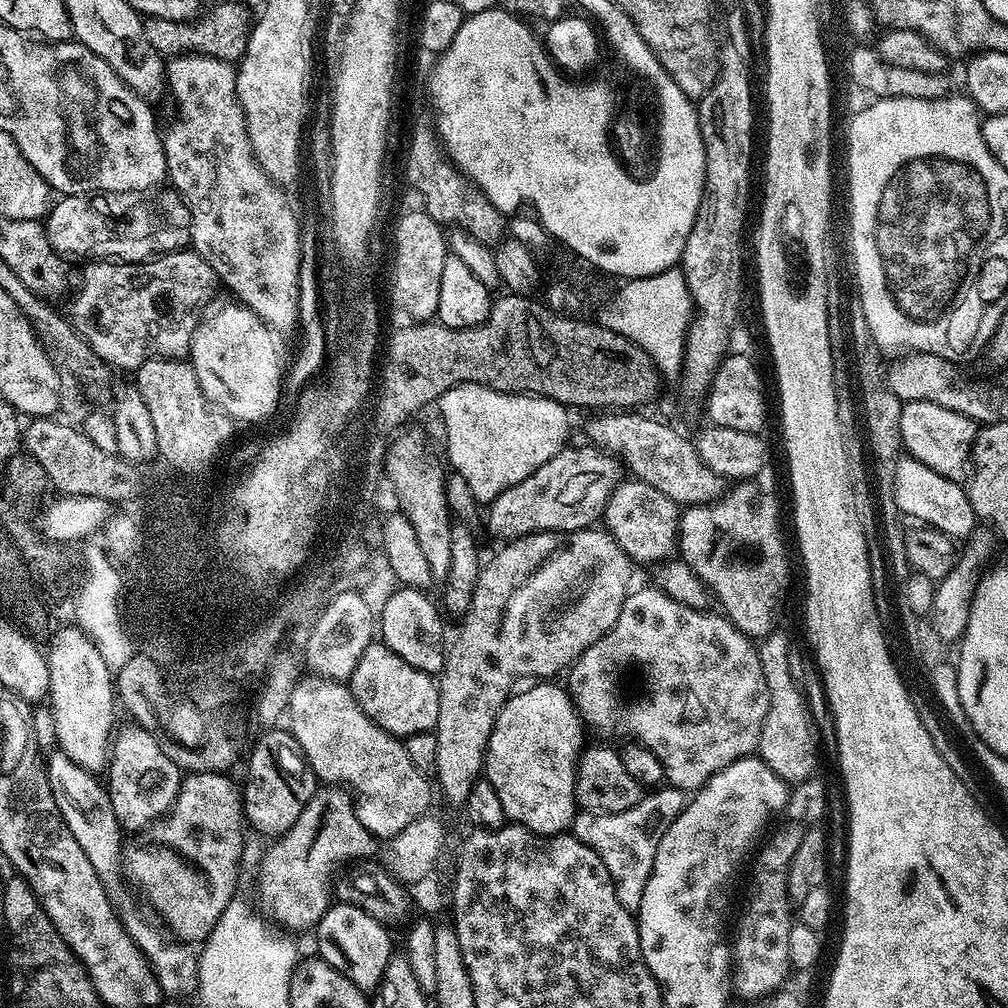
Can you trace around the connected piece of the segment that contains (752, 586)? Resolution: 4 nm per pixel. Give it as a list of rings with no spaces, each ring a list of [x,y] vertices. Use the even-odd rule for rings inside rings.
[[[740,482],[735,485],[736,489],[725,491],[723,495],[712,501],[711,504],[697,504],[683,509],[680,518],[680,534],[678,537],[678,552],[683,560],[702,578],[702,582],[707,588],[712,589],[713,597],[721,604],[723,615],[731,620],[732,625],[738,631],[744,633],[749,638],[763,638],[769,636],[771,632],[777,631],[776,619],[780,616],[780,603],[784,600],[784,587],[788,584],[788,556],[784,553],[784,540],[780,537],[780,508],[776,505],[776,500],[768,492],[763,492],[756,482]]]

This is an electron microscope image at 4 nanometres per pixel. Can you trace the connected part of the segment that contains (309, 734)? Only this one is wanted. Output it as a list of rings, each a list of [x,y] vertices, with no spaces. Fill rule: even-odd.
[[[316,682],[320,684],[301,683],[292,690],[286,717],[292,725],[290,731],[296,740],[296,747],[321,781],[345,780],[356,791],[354,803],[356,817],[366,830],[377,838],[391,838],[398,835],[410,822],[429,811],[428,803],[432,800],[432,792],[428,789],[429,777],[419,772],[410,762],[410,754],[406,754],[403,739],[394,737],[382,730],[372,719],[356,705],[352,697],[351,687],[344,682]]]

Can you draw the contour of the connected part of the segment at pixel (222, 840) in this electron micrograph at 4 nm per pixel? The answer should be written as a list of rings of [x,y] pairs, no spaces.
[[[193,771],[185,775],[180,781],[176,800],[173,801],[163,819],[159,821],[164,828],[168,828],[164,836],[168,836],[168,840],[172,840],[176,848],[180,848],[180,852],[188,852],[188,856],[192,856],[192,860],[196,860],[196,864],[204,868],[204,876],[208,876],[208,884],[204,884],[204,888],[212,892],[212,904],[216,904],[216,912],[220,914],[223,914],[220,911],[220,904],[225,904],[224,900],[230,902],[237,895],[236,871],[239,870],[240,859],[244,856],[244,828],[246,832],[242,792],[238,784],[235,784],[228,776],[230,775],[223,771]]]

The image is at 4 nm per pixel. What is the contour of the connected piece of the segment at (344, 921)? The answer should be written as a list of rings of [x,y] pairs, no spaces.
[[[336,902],[325,912],[314,929],[319,959],[324,960],[334,970],[338,970],[347,980],[354,982],[361,992],[368,994],[379,988],[380,979],[386,970],[388,960],[394,954],[389,929],[379,924],[370,914],[352,904]]]

